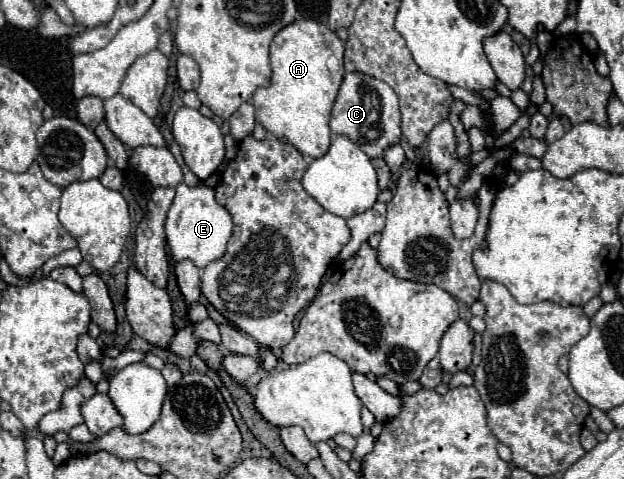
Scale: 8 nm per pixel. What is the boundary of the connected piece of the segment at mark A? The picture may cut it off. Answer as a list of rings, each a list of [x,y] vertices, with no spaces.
[[[294,20],[284,26],[270,44],[270,86],[254,92],[256,122],[276,138],[290,142],[302,154],[320,158],[330,146],[330,112],[344,78],[344,42],[326,24]]]

